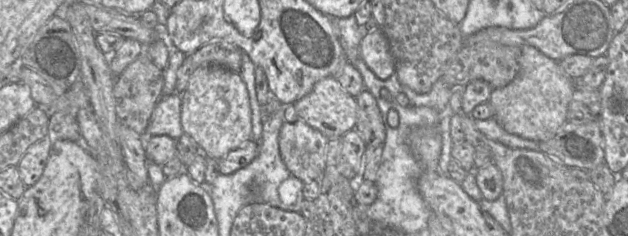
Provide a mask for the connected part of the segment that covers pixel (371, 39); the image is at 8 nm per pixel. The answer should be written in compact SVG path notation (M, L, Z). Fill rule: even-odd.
M382 28L369 31L362 38L360 53L366 65L379 79L386 80L395 72L395 62Z

